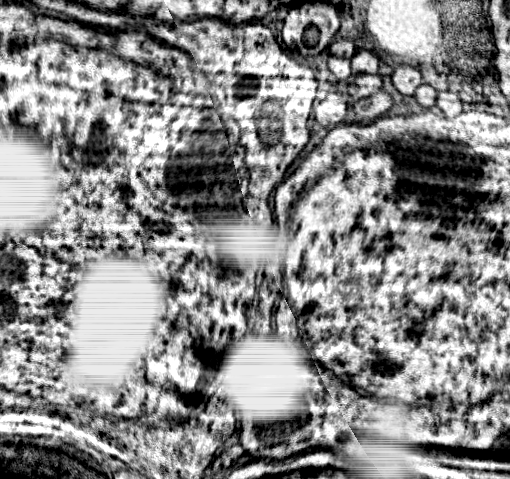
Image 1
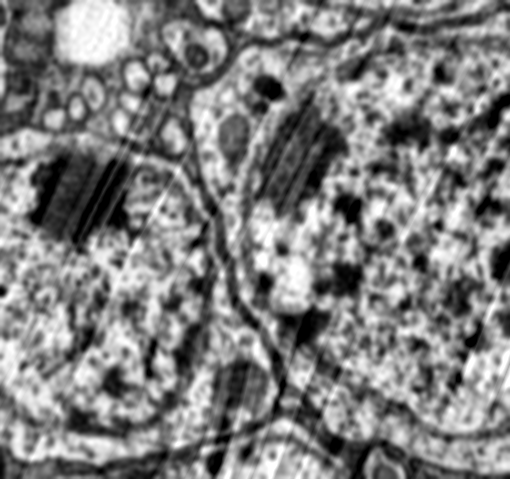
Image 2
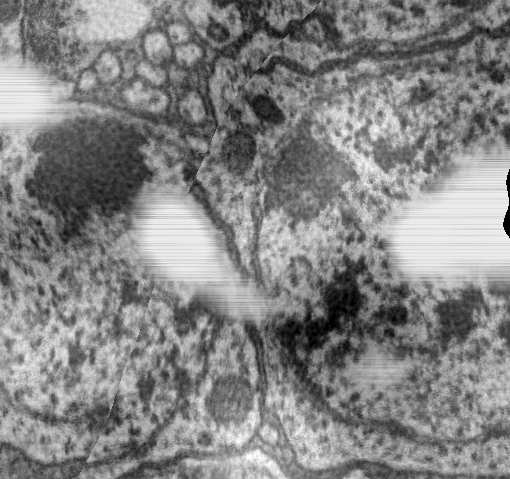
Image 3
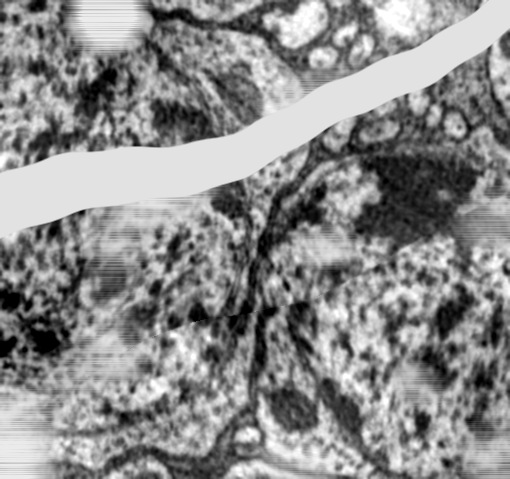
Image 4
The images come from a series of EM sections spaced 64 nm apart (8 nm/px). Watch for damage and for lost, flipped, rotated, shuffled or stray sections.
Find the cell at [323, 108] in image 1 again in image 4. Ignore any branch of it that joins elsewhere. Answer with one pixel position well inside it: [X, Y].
[338, 136]

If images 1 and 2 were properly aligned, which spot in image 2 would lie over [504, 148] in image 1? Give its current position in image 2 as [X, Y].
[12, 173]

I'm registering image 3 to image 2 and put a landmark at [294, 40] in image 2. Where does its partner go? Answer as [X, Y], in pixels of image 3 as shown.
[284, 66]

